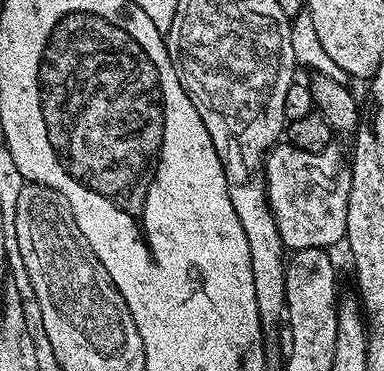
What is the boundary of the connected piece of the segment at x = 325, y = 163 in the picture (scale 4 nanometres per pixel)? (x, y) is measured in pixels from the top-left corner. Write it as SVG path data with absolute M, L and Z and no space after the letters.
M277 144L264 160L264 179L268 206L278 226L285 247L295 252L306 248L333 248L345 241L346 204L350 196L349 163L336 148L321 154L299 150L291 144Z

